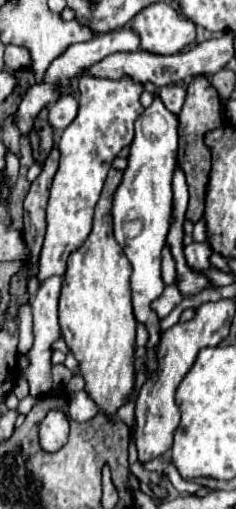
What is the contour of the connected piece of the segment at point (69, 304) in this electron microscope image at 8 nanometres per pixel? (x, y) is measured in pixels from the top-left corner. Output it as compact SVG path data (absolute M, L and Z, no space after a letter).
M110 169L102 197L96 205L94 227L84 245L68 259L60 295L60 329L70 353L80 363L86 381L84 391L110 417L130 399L134 391L134 347L136 317L130 301L131 264L112 231L112 197L122 181L120 169Z

